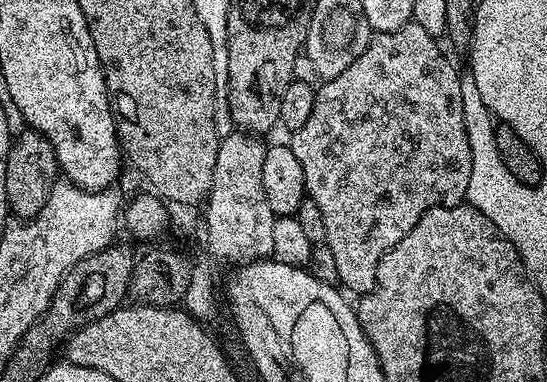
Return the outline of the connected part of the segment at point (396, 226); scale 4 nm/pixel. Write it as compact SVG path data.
M409 22L392 32L374 33L370 42L367 43L367 49L361 54L361 58L357 58L357 62L353 62L353 66L349 66L343 73L337 74L337 78L322 81L315 88L313 110L310 111L305 126L301 126L289 136L290 148L296 154L304 170L306 195L313 202L317 202L317 207L320 208L321 215L325 218L325 234L327 235L325 248L331 251L331 260L335 263L336 274L339 275L340 281L338 280L338 283L348 293L355 292L356 297L361 297L369 290L373 290L377 278L377 266L381 262L381 258L389 250L393 250L393 246L397 246L397 242L401 242L401 238L405 238L405 234L409 234L409 230L413 230L413 226L417 226L417 222L421 218L421 214L425 214L425 210L433 210L437 206L457 206L467 199L471 152L470 140L466 134L465 118L462 116L461 86L459 84L461 72L443 57L439 43L440 41L436 37L427 34L421 26L414 22Z

